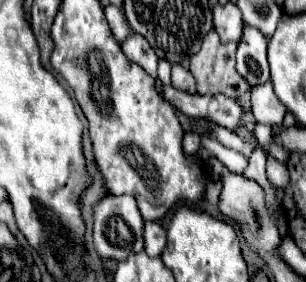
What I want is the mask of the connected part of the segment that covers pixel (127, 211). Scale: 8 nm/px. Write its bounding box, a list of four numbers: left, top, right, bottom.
[94,196,144,260]

